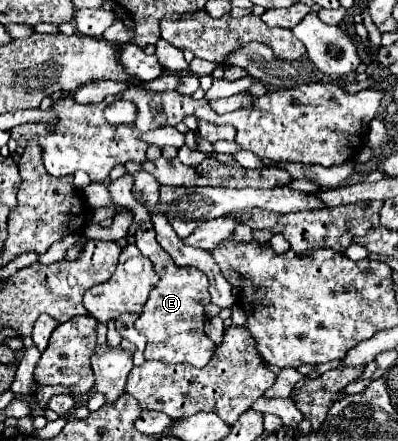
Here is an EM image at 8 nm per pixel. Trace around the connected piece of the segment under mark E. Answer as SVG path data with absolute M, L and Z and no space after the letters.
M151 223L141 225L135 237L137 247L145 257L153 261L155 271L161 277L159 285L151 291L149 301L143 307L143 313L135 321L135 329L147 337L147 347L143 351L145 359L157 359L165 363L191 363L195 367L203 367L215 349L215 343L203 331L205 325L203 307L211 301L207 275L201 273L199 269L187 269L175 265L171 255L163 251L163 247L157 243Z

